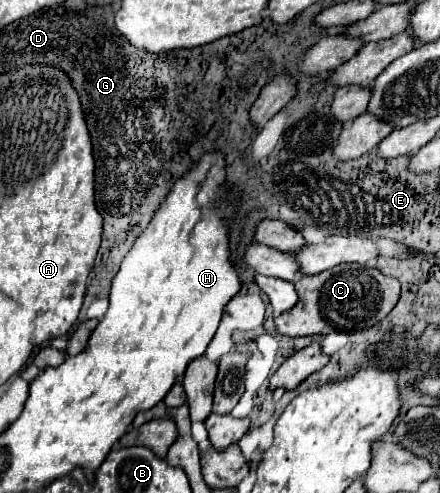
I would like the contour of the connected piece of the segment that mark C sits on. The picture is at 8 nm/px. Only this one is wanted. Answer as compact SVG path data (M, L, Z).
M341 264L315 276L303 276L295 282L299 302L275 316L275 328L285 336L309 336L329 332L357 332L379 324L399 300L399 282L381 274L373 266Z

